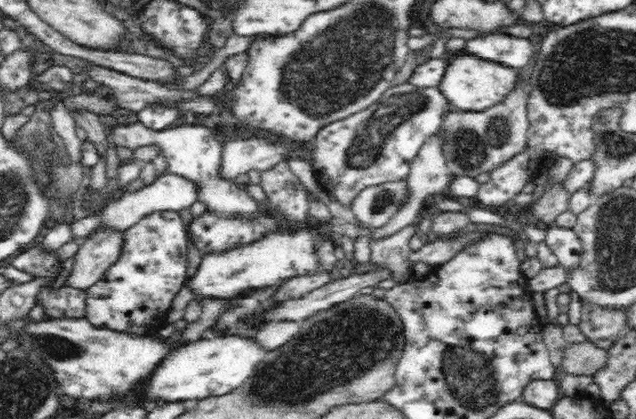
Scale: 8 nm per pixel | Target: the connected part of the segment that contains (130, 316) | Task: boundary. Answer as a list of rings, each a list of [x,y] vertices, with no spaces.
[[[157,211],[140,219],[135,225],[126,230],[126,247],[118,263],[109,267],[101,280],[97,280],[87,288],[90,293],[87,317],[99,329],[144,335],[149,329],[157,327],[157,319],[164,319],[167,311],[177,297],[177,291],[185,284],[188,263],[188,237],[183,221],[178,212]]]

